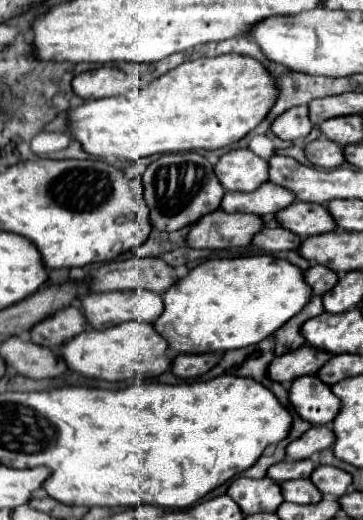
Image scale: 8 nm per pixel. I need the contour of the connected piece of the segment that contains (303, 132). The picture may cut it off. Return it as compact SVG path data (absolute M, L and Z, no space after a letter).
M294 106L294 108L286 110L284 114L280 114L272 122L270 130L280 140L288 140L288 142L294 142L298 138L306 138L312 130L312 124L308 120L308 108L306 106Z

